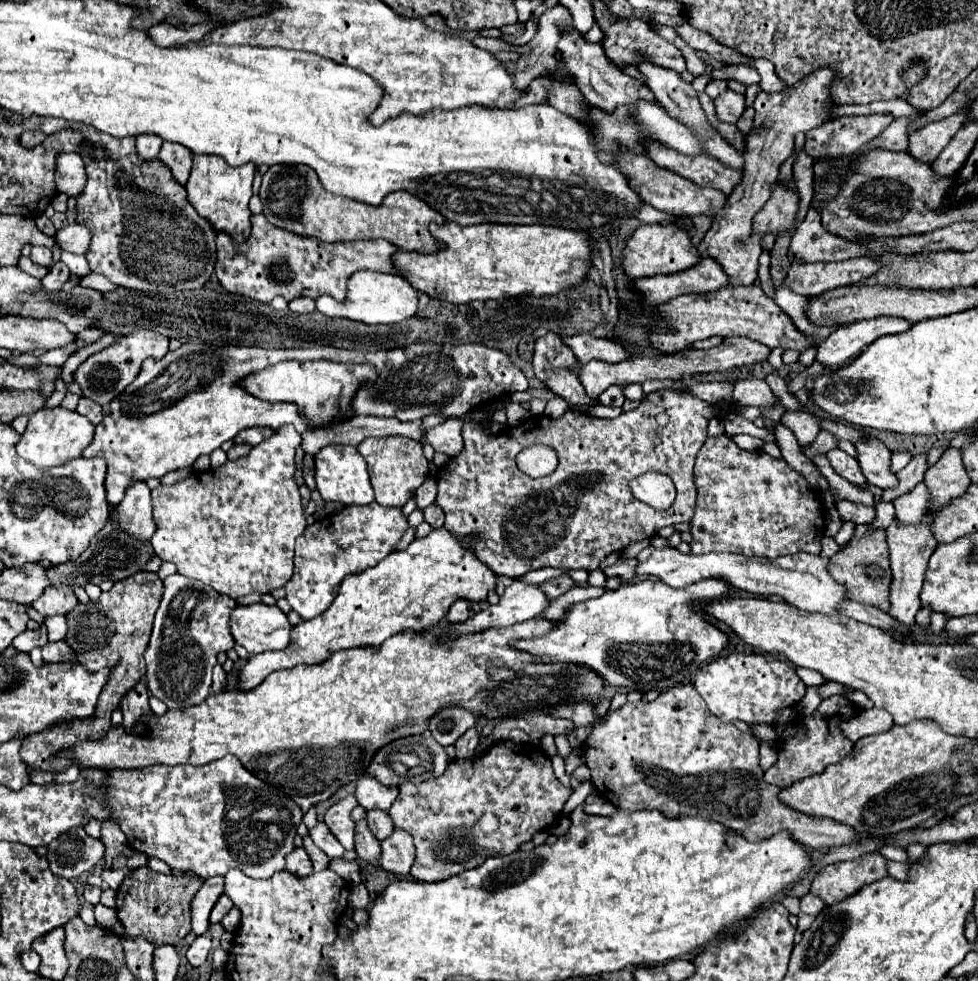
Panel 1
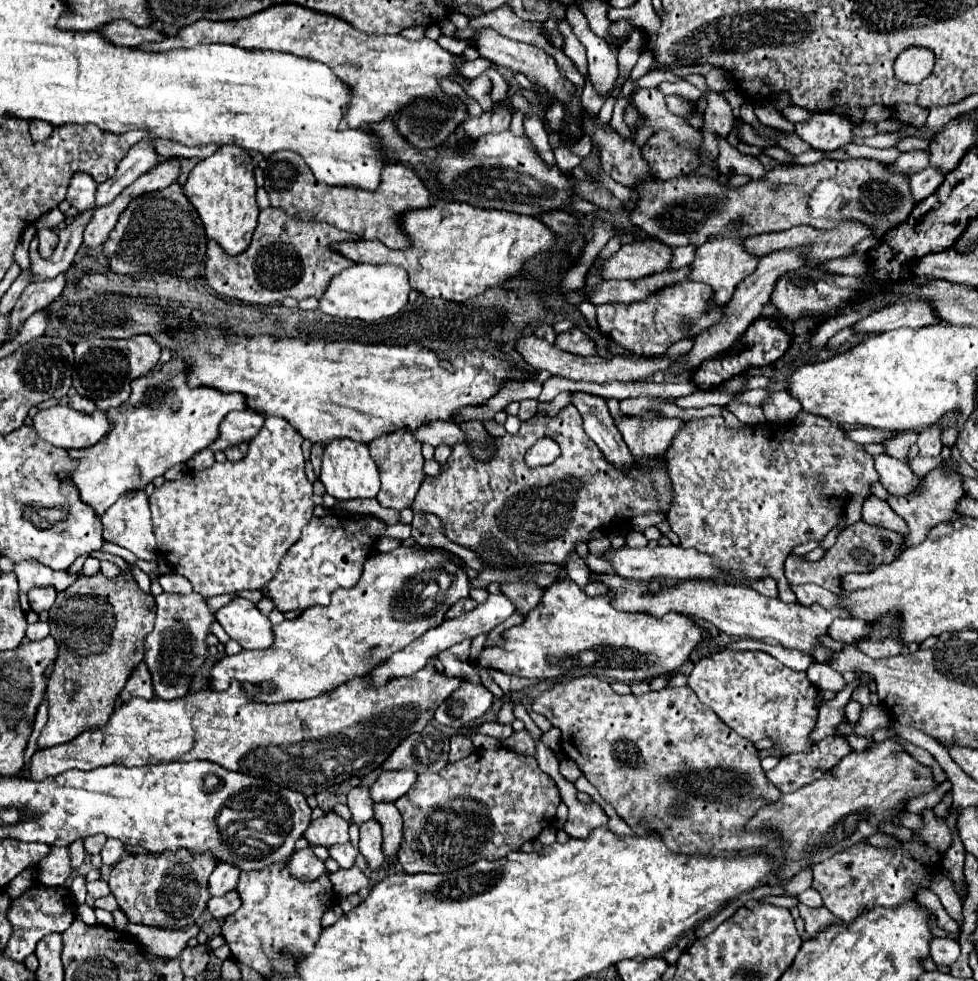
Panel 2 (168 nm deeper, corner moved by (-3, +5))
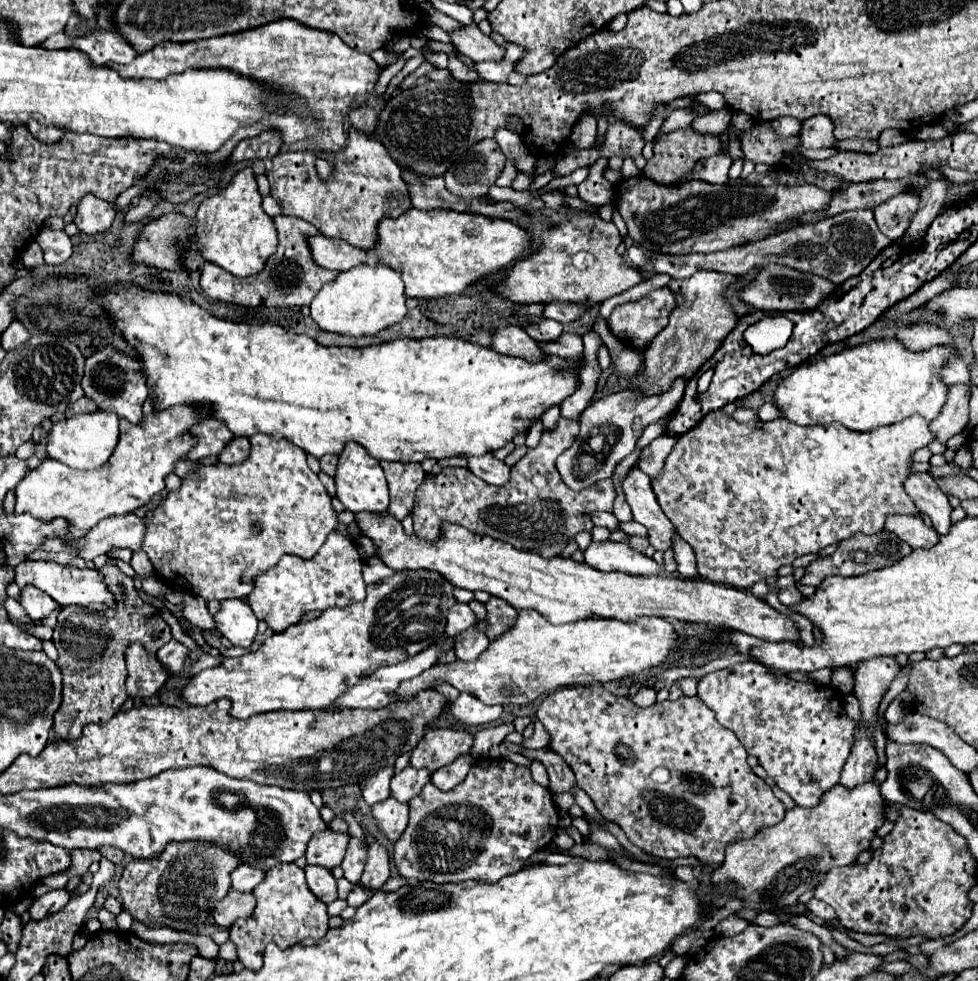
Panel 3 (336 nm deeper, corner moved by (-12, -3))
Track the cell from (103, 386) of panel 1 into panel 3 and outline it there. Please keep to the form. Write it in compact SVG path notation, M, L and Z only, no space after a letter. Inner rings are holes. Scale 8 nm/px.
M111 347L97 351L95 355L91 355L85 361L85 375L83 375L81 387L85 391L85 397L93 399L99 409L115 407L119 417L123 417L131 423L141 423L141 405L147 399L149 391L147 391L145 377L141 373L141 365L137 359L117 353Z

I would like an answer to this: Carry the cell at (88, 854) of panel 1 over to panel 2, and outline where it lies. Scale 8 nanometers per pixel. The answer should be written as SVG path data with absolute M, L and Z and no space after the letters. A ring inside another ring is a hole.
M50 847L50 853L38 863L38 881L60 887L72 873L68 847Z

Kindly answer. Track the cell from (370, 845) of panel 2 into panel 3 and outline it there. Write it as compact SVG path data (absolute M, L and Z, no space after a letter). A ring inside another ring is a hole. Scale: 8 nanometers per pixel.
M373 843L369 847L367 865L365 865L365 871L361 875L359 885L365 887L365 889L375 889L377 891L389 879L389 871L391 871L391 865L389 865L387 849L381 847L379 843Z

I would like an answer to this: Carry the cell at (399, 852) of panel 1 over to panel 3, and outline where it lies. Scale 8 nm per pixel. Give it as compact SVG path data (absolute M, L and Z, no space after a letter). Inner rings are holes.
M389 797L389 799L373 805L373 817L377 819L377 825L381 827L385 837L391 843L395 843L401 837L403 829L407 827L409 805L399 803L395 797Z

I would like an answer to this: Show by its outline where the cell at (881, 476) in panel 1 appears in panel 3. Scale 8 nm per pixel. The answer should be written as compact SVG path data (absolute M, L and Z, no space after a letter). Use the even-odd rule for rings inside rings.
M913 473L905 481L905 491L911 495L921 513L927 513L933 519L933 529L939 535L945 535L951 527L951 503L945 493L935 489L935 481L929 473Z

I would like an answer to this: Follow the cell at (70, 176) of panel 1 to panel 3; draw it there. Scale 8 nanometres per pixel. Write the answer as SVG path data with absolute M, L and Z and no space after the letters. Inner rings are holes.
M87 195L81 199L73 223L77 225L81 233L97 235L97 233L107 231L113 219L115 219L115 207L111 203Z

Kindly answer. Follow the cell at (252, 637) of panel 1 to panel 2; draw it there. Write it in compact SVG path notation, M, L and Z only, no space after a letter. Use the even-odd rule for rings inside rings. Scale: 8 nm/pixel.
M234 599L218 609L218 623L244 649L268 649L274 645L272 621L250 599Z

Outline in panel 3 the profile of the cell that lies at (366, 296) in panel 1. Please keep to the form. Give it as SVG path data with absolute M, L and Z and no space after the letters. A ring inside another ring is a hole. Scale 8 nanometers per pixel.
M359 265L349 271L341 271L339 277L321 287L315 301L311 301L311 319L329 333L349 337L377 335L407 315L405 299L399 273L385 265Z

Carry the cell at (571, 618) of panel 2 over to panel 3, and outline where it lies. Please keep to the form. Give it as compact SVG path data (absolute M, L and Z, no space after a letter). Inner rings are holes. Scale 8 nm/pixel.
M533 609L519 611L519 617L511 629L499 635L489 643L489 647L473 661L461 661L455 659L453 663L435 663L427 673L403 681L397 689L395 695L397 699L413 699L415 693L425 691L425 689L437 689L443 683L453 685L461 693L469 693L483 701L485 705L527 705L533 699L547 695L551 691L557 691L567 685L591 685L591 683L609 683L609 681L619 681L625 675L639 675L643 671L649 671L661 663L667 661L669 653L677 645L677 635L673 633L673 627L669 621L659 619L659 617L641 617L635 623L625 623L619 619L603 619L603 617L591 617L591 619L581 619L575 623L565 623L565 625L551 625L539 617Z

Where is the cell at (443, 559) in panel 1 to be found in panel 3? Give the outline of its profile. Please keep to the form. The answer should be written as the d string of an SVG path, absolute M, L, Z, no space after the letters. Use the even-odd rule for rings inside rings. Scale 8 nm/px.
M403 571L403 573L395 573L375 585L367 585L367 597L361 603L343 607L343 609L327 609L323 611L323 615L319 619L313 621L301 621L289 629L285 629L283 633L275 633L269 639L263 641L263 645L255 651L255 653L247 653L239 659L223 659L217 667L213 669L205 669L201 673L197 673L195 677L191 677L191 681L185 685L185 689L181 691L181 699L187 705L207 705L213 703L217 699L229 699L231 701L231 717L235 719L249 719L251 715L257 713L265 713L265 711L279 711L279 709L287 709L287 711L299 711L299 709L327 709L327 705L331 705L331 701L335 701L335 697L339 697L339 693L343 693L343 689L347 689L347 685L355 685L355 681L361 681L363 677L369 677L375 669L385 667L385 665L393 665L399 661L405 661L407 657L413 657L415 653L431 647L435 643L437 637L441 637L445 633L445 623L447 623L447 609L451 605L455 605L455 597L453 597L453 587L447 585L447 581L443 581L439 577L439 573L431 573L431 571Z

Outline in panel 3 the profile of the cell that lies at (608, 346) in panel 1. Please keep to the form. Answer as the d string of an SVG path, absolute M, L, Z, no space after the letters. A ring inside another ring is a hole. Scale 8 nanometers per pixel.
M561 333L559 341L549 343L537 343L543 353L547 355L559 355L563 359L579 359L583 355L583 341L577 333Z

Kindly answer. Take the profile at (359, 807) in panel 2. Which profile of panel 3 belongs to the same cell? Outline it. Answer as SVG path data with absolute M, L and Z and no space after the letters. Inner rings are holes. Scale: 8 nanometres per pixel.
M383 767L379 769L379 773L375 773L373 777L369 777L365 781L365 787L363 787L363 801L367 805L375 805L379 801L385 801L391 791L389 791L389 781L393 777L393 769L395 767Z

